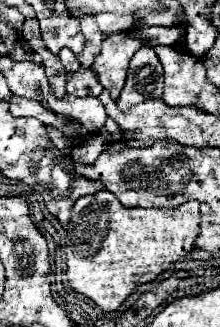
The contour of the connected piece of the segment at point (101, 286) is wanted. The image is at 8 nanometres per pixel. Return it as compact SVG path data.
M109 191L81 197L73 207L73 217L65 225L67 279L73 291L89 297L101 311L117 311L121 303L143 283L155 281L173 263L183 261L195 247L199 235L199 201L187 201L177 209L125 209Z

